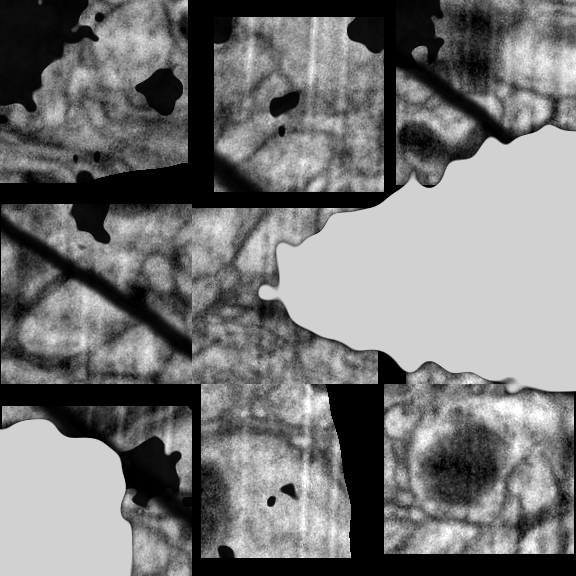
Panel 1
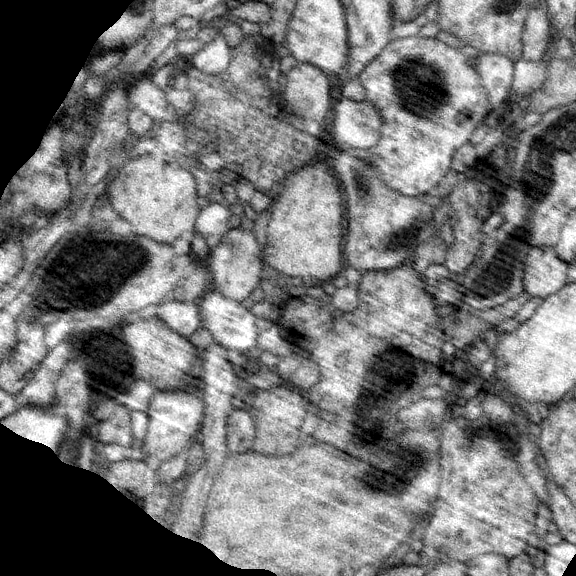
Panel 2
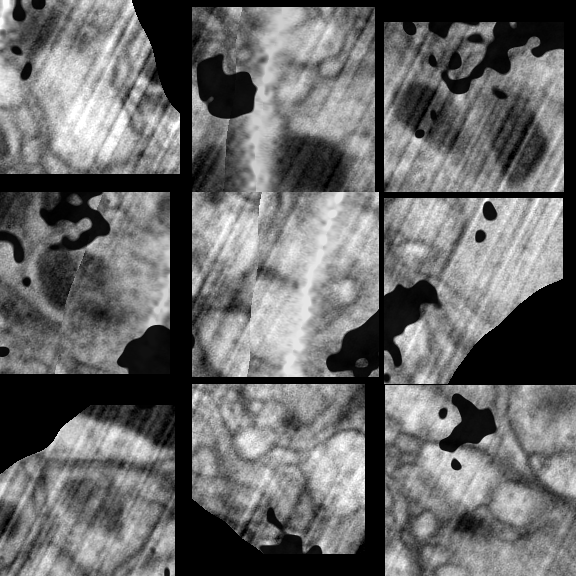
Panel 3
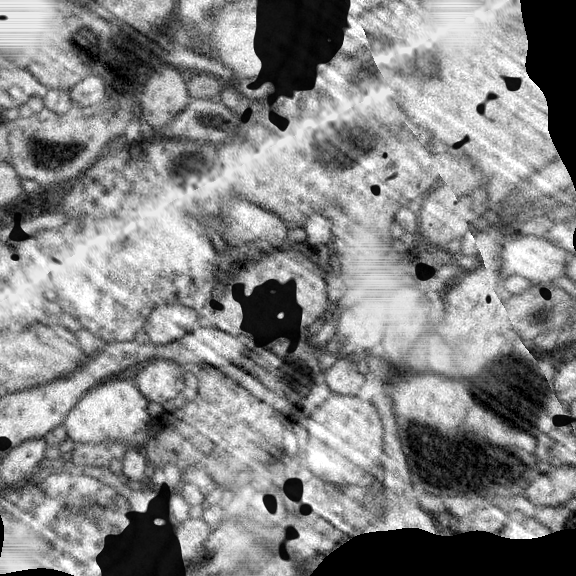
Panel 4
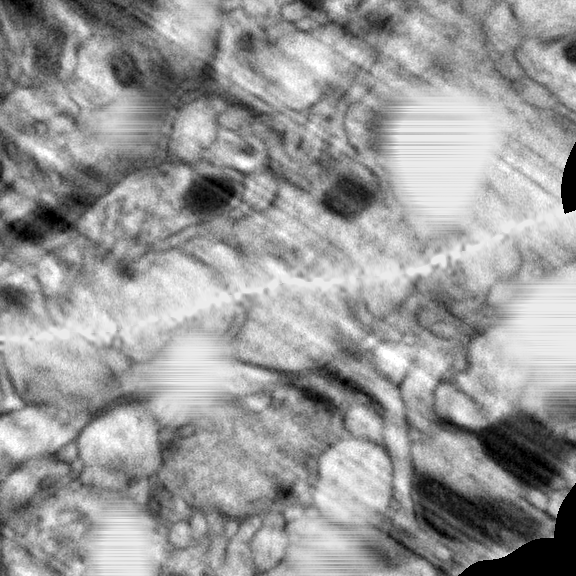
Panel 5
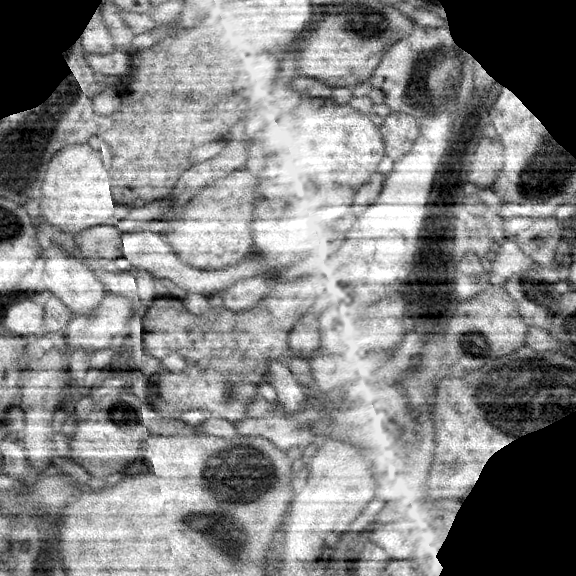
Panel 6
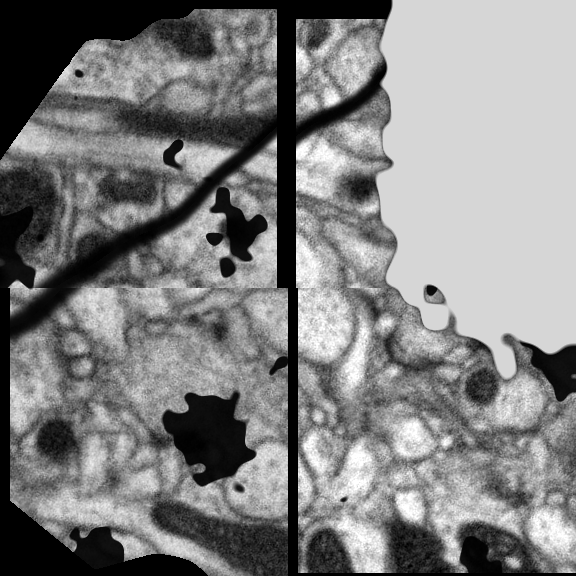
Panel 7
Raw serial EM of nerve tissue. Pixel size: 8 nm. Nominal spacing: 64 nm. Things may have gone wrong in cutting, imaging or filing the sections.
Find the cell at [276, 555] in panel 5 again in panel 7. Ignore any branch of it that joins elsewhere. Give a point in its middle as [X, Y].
[144, 483]

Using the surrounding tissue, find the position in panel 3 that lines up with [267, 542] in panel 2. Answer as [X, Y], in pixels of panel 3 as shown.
[539, 273]

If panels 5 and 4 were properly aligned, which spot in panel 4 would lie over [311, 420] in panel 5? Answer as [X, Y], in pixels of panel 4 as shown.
[296, 384]

